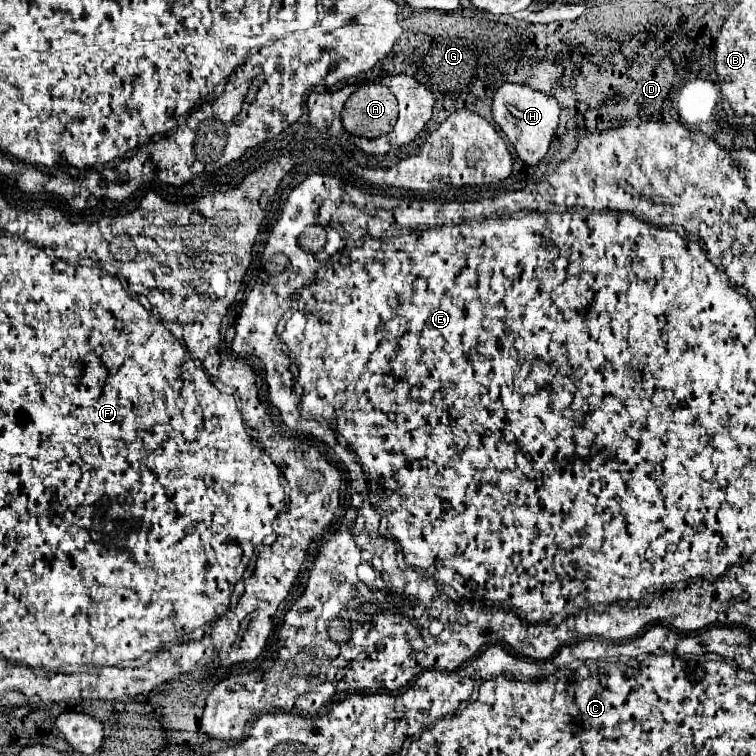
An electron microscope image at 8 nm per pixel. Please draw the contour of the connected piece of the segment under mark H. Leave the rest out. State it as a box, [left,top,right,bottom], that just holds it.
[493,84,561,166]

